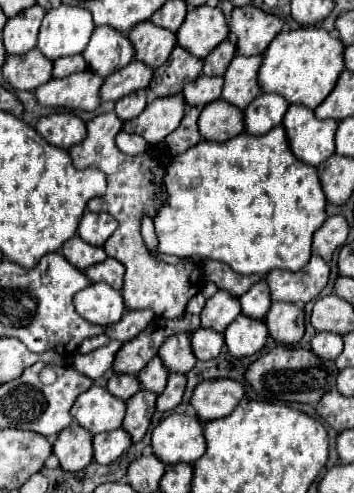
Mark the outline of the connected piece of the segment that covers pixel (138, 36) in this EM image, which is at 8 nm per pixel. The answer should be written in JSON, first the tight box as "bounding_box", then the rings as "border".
{"bounding_box":[129,21,177,69],"border":[[[143,21],[133,27],[129,39],[135,45],[135,59],[147,63],[153,69],[161,67],[177,45],[177,35],[173,31],[157,27],[151,21]]]}

